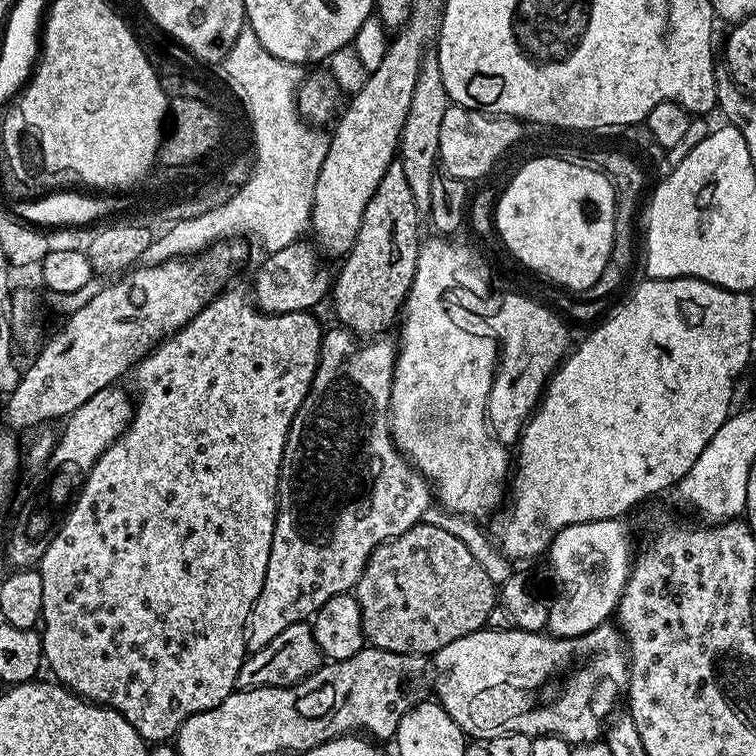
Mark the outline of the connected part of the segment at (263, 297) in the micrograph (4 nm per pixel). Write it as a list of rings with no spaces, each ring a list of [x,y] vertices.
[[[307,239],[295,240],[290,246],[282,246],[282,250],[267,253],[260,264],[260,269],[256,272],[256,281],[250,287],[254,303],[261,312],[273,312],[274,314],[288,314],[290,312],[307,312],[315,309],[315,304],[320,299],[327,297],[330,292],[330,272],[320,265],[320,260],[316,257],[317,249],[311,243],[307,244]]]

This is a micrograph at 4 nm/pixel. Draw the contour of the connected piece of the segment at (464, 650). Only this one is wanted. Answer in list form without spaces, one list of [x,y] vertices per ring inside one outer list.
[[[612,622],[600,624],[594,630],[590,630],[581,636],[574,638],[562,638],[541,632],[526,632],[517,626],[509,626],[510,628],[492,628],[493,626],[485,626],[477,632],[466,634],[462,638],[457,638],[455,642],[450,642],[450,646],[442,646],[442,650],[438,650],[430,660],[430,663],[436,667],[436,696],[435,699],[446,710],[446,714],[450,714],[450,718],[454,718],[454,722],[458,722],[458,726],[469,737],[475,738],[480,742],[493,740],[498,734],[506,734],[507,732],[521,732],[527,736],[560,736],[563,740],[567,740],[569,744],[575,746],[578,744],[588,744],[592,740],[599,740],[602,736],[602,724],[600,728],[600,720],[607,721],[608,715],[612,712],[612,707],[616,704],[616,699],[623,697],[628,690],[628,654],[626,651],[626,641],[617,625]]]

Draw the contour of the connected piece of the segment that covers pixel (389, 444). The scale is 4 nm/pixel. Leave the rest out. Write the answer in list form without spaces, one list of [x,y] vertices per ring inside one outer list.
[[[335,327],[329,332],[327,329],[320,337],[320,361],[316,367],[312,385],[302,402],[302,406],[296,411],[296,417],[292,419],[292,425],[288,431],[288,441],[284,447],[284,457],[280,467],[280,491],[276,506],[274,538],[270,546],[270,562],[266,566],[266,578],[262,582],[262,590],[252,607],[246,629],[246,648],[249,653],[262,650],[262,646],[266,646],[266,642],[278,638],[278,634],[282,634],[282,630],[286,630],[286,626],[299,624],[315,616],[317,610],[330,598],[343,592],[351,593],[374,549],[391,540],[393,536],[400,536],[406,530],[413,528],[415,524],[421,523],[425,519],[424,511],[431,504],[434,504],[434,493],[428,481],[425,480],[424,475],[416,471],[405,460],[400,449],[393,444],[388,427],[388,403],[392,389],[392,375],[396,365],[397,345],[393,341],[391,344],[390,341],[384,340],[388,338],[372,338],[367,342],[361,342],[347,328]]]

